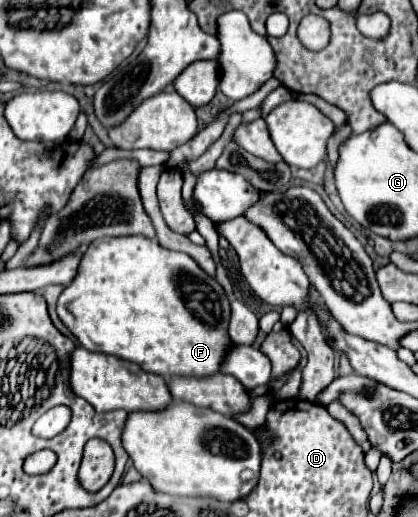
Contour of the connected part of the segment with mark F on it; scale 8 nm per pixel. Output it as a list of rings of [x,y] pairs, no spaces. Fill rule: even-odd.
[[[145,236],[111,238],[87,246],[75,280],[59,296],[57,314],[87,350],[133,360],[145,372],[155,372],[165,378],[213,376],[221,370],[227,352],[233,348],[227,332],[231,308],[221,284],[205,274],[191,256],[165,250]]]

